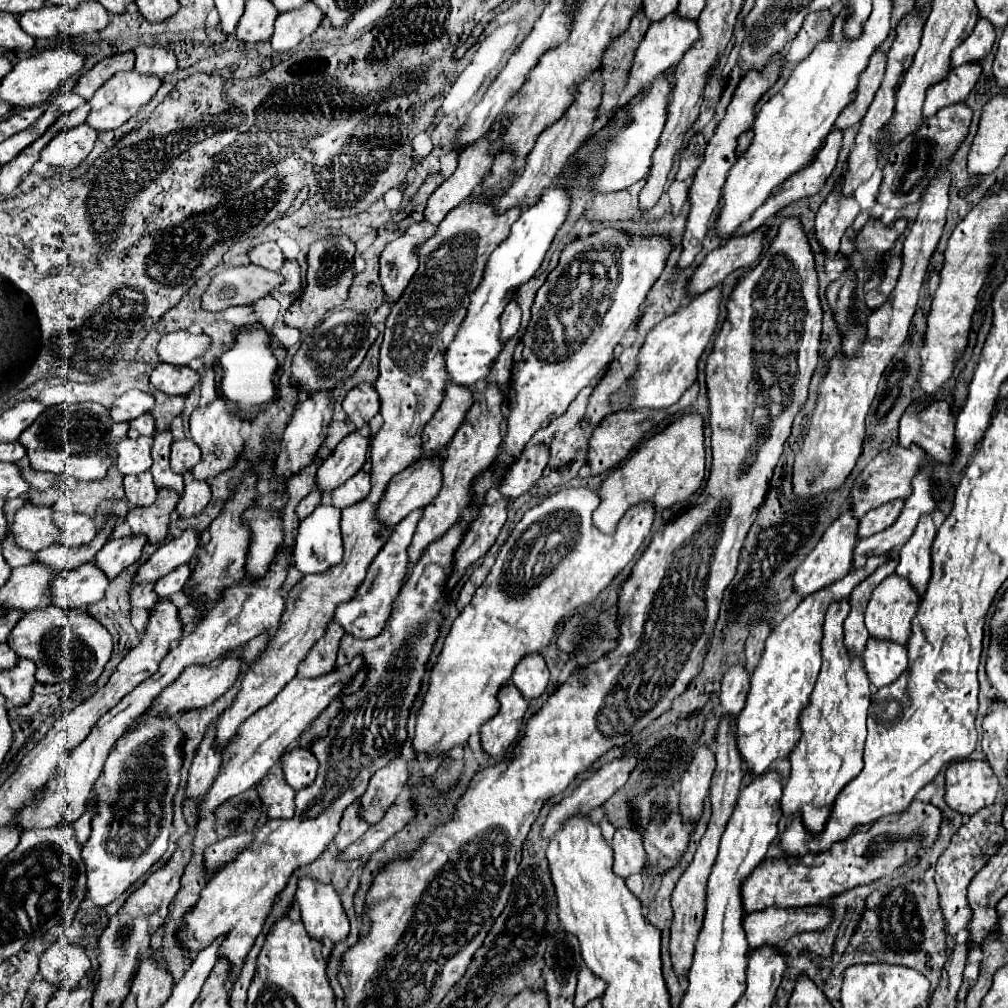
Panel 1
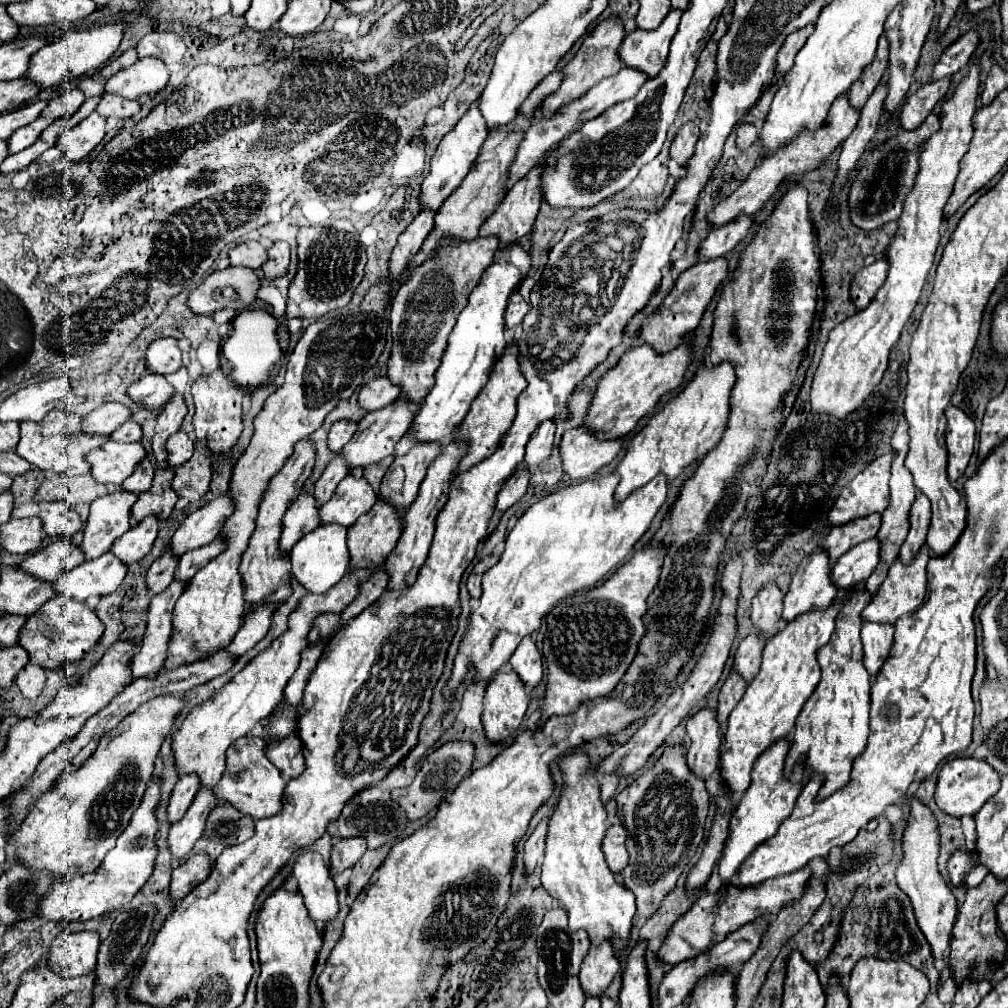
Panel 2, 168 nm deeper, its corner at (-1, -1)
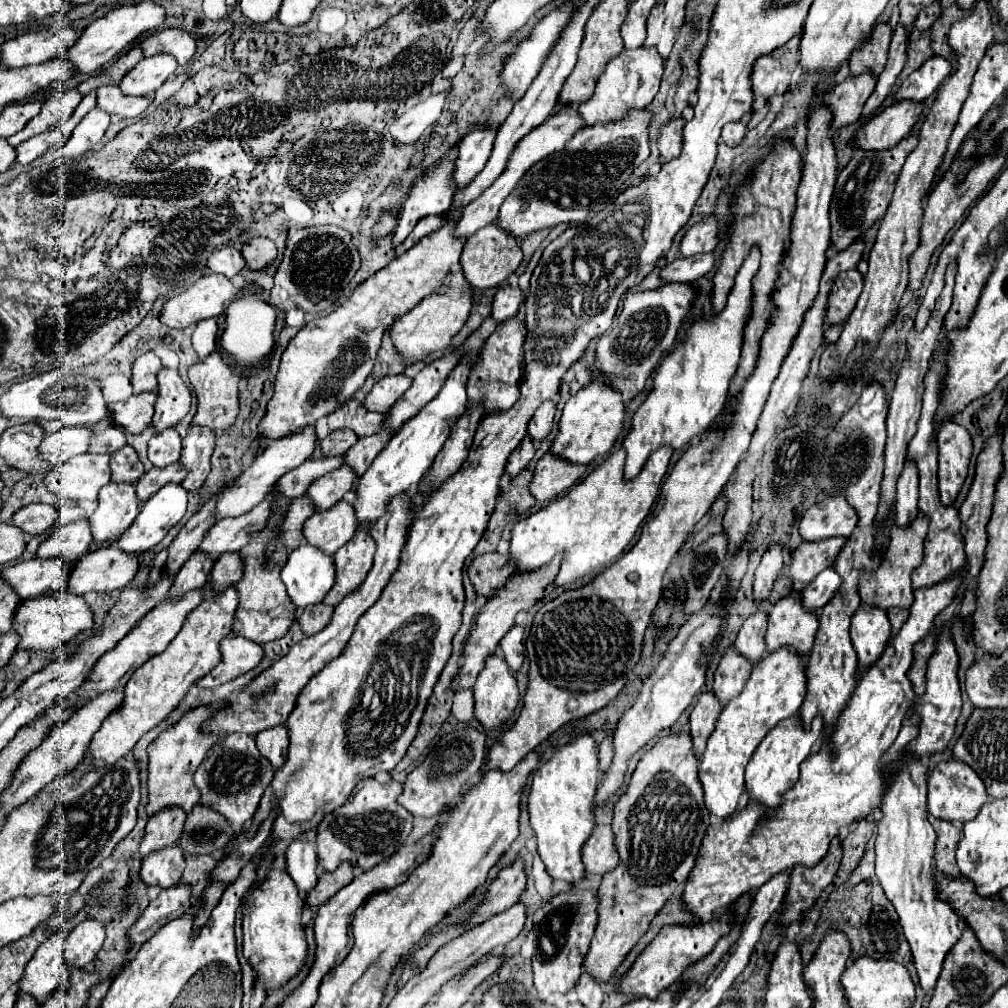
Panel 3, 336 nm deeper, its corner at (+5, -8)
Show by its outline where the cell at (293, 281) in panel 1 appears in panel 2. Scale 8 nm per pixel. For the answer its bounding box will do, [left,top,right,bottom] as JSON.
[262,240,290,280]

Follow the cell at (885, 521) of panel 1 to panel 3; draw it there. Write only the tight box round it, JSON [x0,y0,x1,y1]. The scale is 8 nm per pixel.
[780,537,848,583]

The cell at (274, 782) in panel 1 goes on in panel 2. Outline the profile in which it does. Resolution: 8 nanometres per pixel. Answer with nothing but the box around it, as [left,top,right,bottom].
[214,734,286,820]

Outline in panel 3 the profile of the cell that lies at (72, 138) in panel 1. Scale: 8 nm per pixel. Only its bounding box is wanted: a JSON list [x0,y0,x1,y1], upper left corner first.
[62,109,110,159]

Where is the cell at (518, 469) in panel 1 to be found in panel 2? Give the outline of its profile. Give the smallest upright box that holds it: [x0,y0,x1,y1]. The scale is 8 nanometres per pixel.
[524,420,556,472]

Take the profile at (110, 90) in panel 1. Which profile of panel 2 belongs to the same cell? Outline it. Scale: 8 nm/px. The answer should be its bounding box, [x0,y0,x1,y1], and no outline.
[106,58,170,98]

